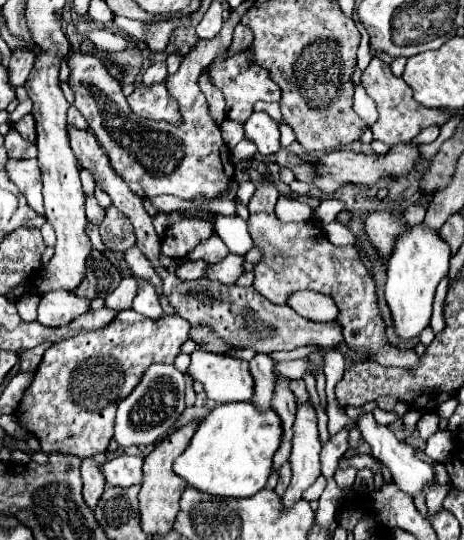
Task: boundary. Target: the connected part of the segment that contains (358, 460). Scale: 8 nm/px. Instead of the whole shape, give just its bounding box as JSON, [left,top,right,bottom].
[339,454,381,474]

